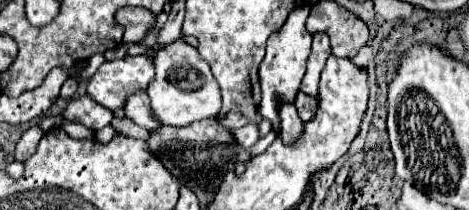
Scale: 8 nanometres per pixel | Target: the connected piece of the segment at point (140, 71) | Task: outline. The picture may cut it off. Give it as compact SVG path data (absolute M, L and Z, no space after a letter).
M123 57L115 61L105 61L95 75L89 79L87 95L99 105L115 111L125 105L125 95L137 87L149 85L153 79L153 61L139 57Z

